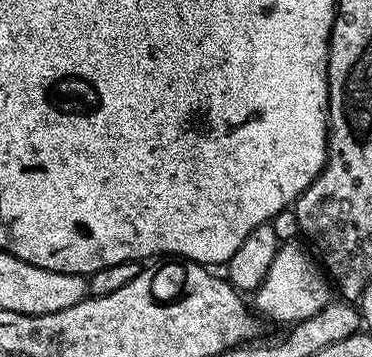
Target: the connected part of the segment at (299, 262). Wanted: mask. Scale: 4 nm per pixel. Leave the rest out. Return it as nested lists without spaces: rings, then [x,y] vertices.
[[[279,244],[276,259],[272,259],[268,275],[264,275],[264,283],[260,283],[260,287],[252,294],[253,308],[263,318],[266,316],[270,321],[283,321],[286,327],[295,325],[297,321],[312,319],[316,311],[320,311],[332,300],[332,282],[325,268],[305,244],[298,244]]]

